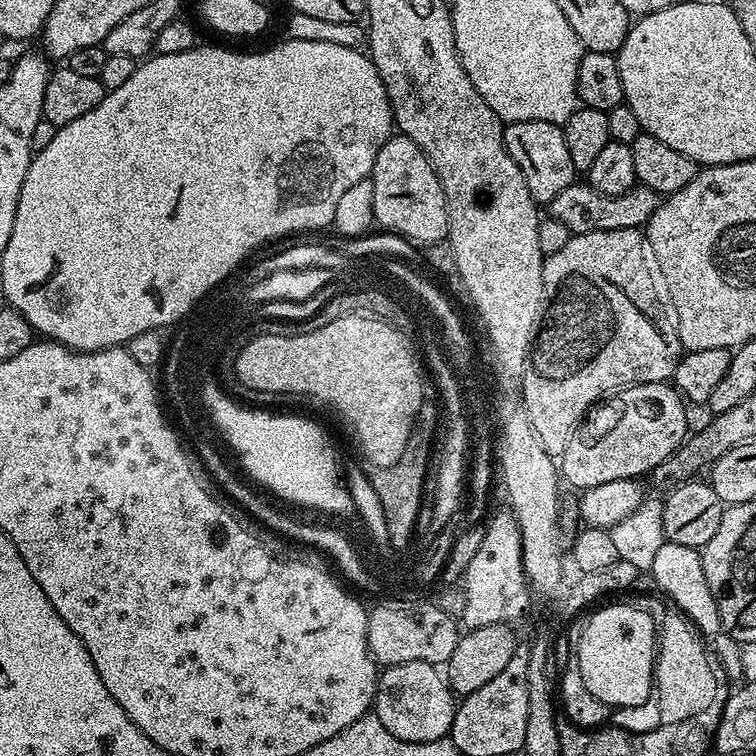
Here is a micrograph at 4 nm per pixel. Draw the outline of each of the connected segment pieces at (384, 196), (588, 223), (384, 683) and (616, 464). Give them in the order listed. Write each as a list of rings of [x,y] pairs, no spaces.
[[[403,134],[390,136],[379,148],[370,179],[374,186],[375,221],[383,229],[421,246],[448,239],[448,203],[440,179],[412,139]]]
[[[574,182],[547,204],[546,212],[551,219],[562,222],[562,226],[566,226],[569,233],[590,234],[631,227],[643,229],[660,202],[661,197],[658,193],[643,186],[632,188],[626,194],[611,196],[594,190],[587,182]]]
[[[424,660],[387,665],[379,673],[374,714],[394,738],[402,742],[434,742],[449,735],[458,707],[457,697],[441,669]]]
[[[650,382],[631,384],[607,397],[585,416],[580,428],[570,438],[570,446],[558,458],[558,471],[565,485],[573,484],[579,490],[602,486],[602,482],[644,478],[647,472],[655,473],[665,460],[675,454],[689,435],[686,401],[671,383]]]

